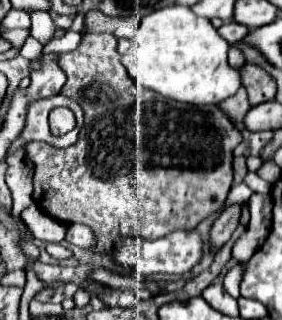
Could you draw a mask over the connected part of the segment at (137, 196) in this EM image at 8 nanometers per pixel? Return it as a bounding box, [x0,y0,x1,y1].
[26,33,242,251]

